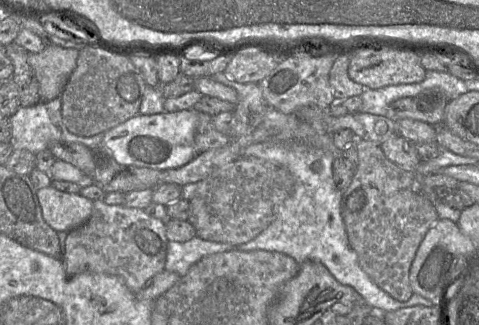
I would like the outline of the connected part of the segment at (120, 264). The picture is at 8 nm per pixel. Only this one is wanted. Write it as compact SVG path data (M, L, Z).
M98 199L93 201L90 218L83 225L68 232L62 262L69 275L99 273L116 276L135 293L151 278L165 270L168 242L165 221L148 215L144 209L109 205Z

